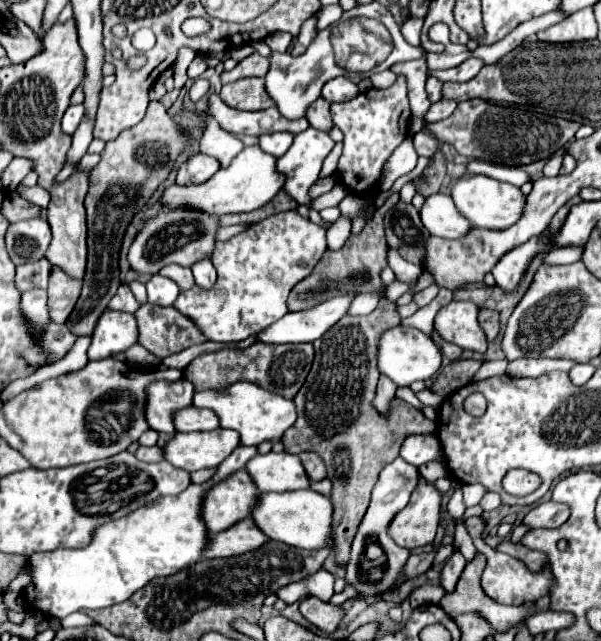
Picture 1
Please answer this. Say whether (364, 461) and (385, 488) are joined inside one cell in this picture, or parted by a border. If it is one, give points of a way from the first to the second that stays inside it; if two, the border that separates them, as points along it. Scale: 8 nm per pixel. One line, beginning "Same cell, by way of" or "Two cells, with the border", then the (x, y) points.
Two cells, with the border (357, 535), (359, 524), (361, 524), (361, 520), (369, 507), (372, 489), (377, 483), (381, 470), (387, 464), (393, 462), (395, 458), (399, 457)

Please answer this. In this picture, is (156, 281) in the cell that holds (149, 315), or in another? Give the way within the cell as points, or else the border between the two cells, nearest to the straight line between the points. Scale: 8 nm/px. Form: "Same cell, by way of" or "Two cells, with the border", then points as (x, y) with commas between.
Two cells, with the border (148, 303), (162, 307), (172, 306)

